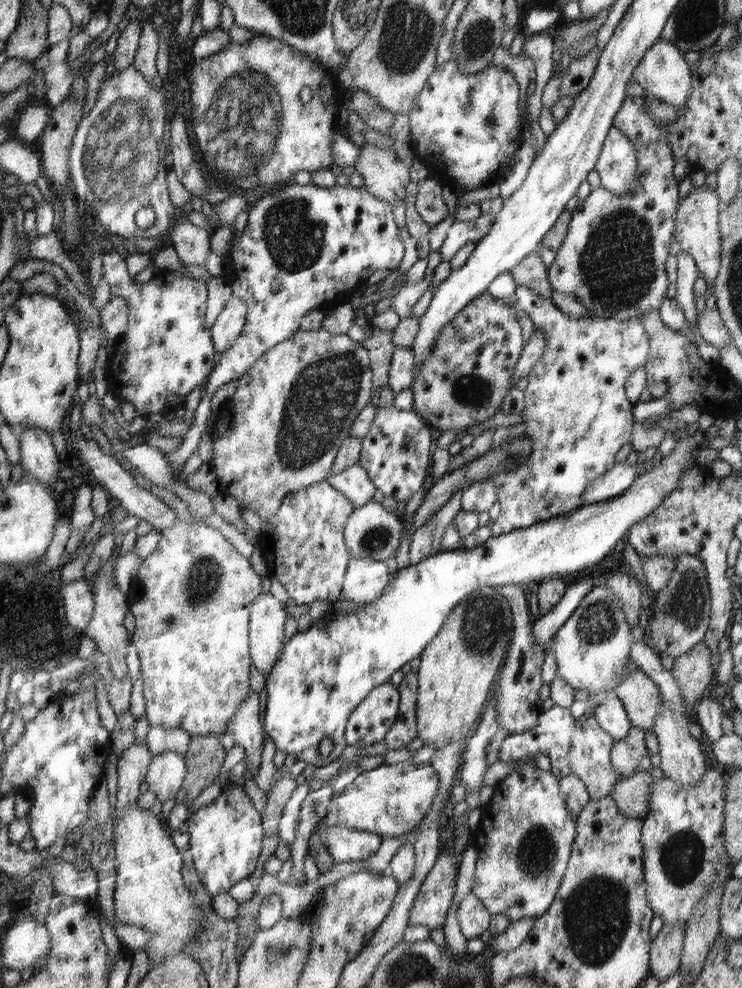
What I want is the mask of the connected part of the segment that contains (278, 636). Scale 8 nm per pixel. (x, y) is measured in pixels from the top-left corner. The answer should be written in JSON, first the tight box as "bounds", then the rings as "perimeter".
{"bounds":[249,593,286,676],"perimeter":[[[264,593],[251,604],[249,618],[249,647],[251,662],[256,670],[267,676],[278,661],[284,640],[286,610],[272,593]]]}

